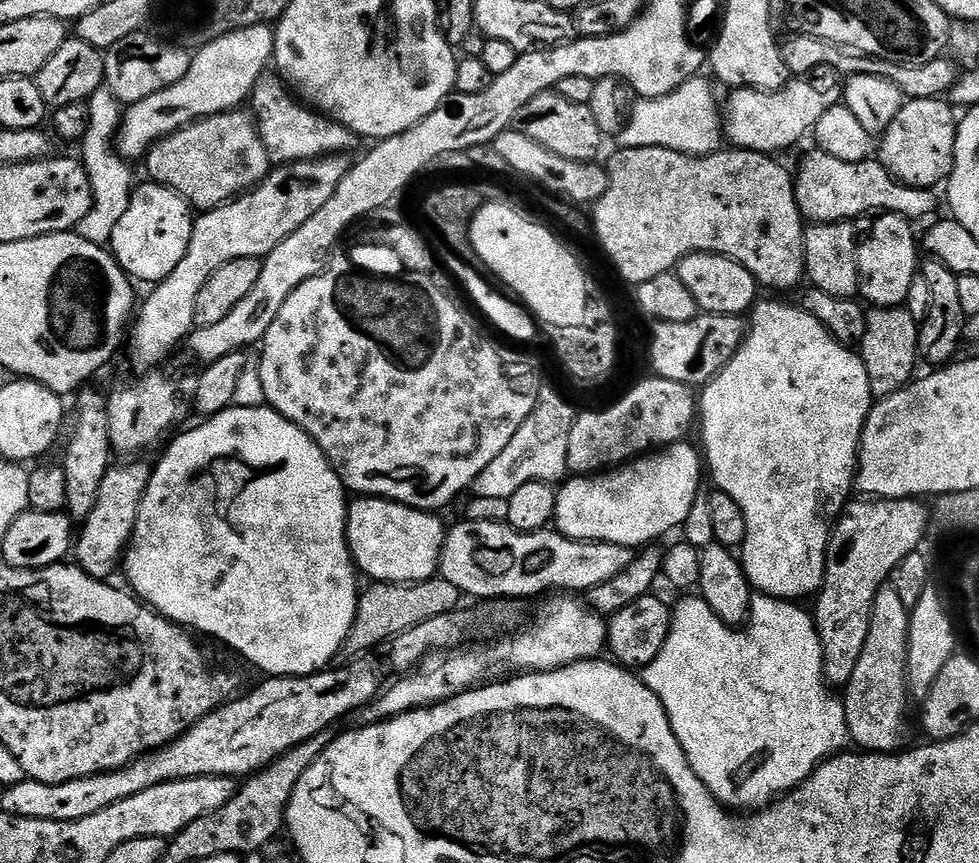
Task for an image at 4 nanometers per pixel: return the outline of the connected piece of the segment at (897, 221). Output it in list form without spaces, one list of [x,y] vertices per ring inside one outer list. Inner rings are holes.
[[[882,212],[875,217],[876,220],[868,228],[868,233],[863,233],[859,241],[856,253],[858,254],[858,296],[865,305],[872,308],[899,308],[904,305],[910,294],[910,282],[918,275],[918,259],[916,260],[916,248],[918,252],[918,232],[914,229],[913,221],[899,216],[893,212]]]

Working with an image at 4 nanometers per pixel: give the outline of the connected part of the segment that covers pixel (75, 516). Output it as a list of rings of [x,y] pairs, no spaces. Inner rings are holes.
[[[88,386],[75,400],[76,425],[72,428],[72,437],[68,440],[68,449],[64,452],[62,463],[66,470],[66,511],[73,521],[82,522],[90,514],[90,510],[94,510],[98,489],[102,487],[102,478],[106,478],[113,463],[114,453],[110,442],[108,396],[95,392],[92,386]]]

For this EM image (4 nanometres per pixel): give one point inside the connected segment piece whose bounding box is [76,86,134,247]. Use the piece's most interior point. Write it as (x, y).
(109, 174)

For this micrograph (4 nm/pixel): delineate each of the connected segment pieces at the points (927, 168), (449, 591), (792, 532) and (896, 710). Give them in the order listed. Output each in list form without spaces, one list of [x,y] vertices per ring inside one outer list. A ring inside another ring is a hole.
[[[947,99],[908,100],[902,110],[898,110],[898,118],[894,118],[884,135],[879,137],[879,162],[895,180],[906,186],[935,189],[936,184],[943,185],[952,174],[957,127],[957,109]]]
[[[433,578],[417,584],[382,584],[375,582],[370,590],[358,596],[356,601],[356,617],[352,623],[346,642],[338,650],[334,661],[335,667],[346,666],[363,652],[370,651],[387,640],[393,640],[398,634],[418,626],[422,622],[430,622],[430,618],[438,618],[438,614],[450,614],[461,606],[462,593],[458,586],[450,582]]]
[[[761,299],[750,313],[750,323],[746,328],[744,344],[738,350],[738,354],[734,354],[732,361],[709,384],[703,385],[698,396],[698,428],[704,431],[702,452],[706,457],[707,471],[708,468],[712,471],[715,487],[721,492],[730,494],[730,498],[734,498],[734,502],[742,506],[742,514],[746,514],[746,538],[742,545],[742,563],[749,584],[757,593],[765,596],[800,602],[803,601],[803,596],[815,597],[816,593],[824,587],[828,538],[832,534],[832,525],[839,520],[845,504],[849,503],[853,495],[851,492],[854,492],[860,455],[860,436],[864,432],[868,413],[872,411],[874,397],[870,390],[870,378],[866,374],[866,366],[862,362],[859,351],[835,340],[830,330],[826,330],[826,326],[822,326],[822,322],[818,322],[818,318],[814,318],[814,314],[810,314],[804,307],[796,305],[795,308],[794,305],[783,304],[780,300],[763,300]]]
[[[885,586],[878,590],[872,607],[870,634],[866,634],[866,646],[862,646],[862,658],[858,658],[858,666],[854,666],[850,682],[842,688],[851,743],[868,754],[895,754],[909,743],[909,615],[910,610],[902,606],[902,598],[898,598],[898,593],[892,587]]]

